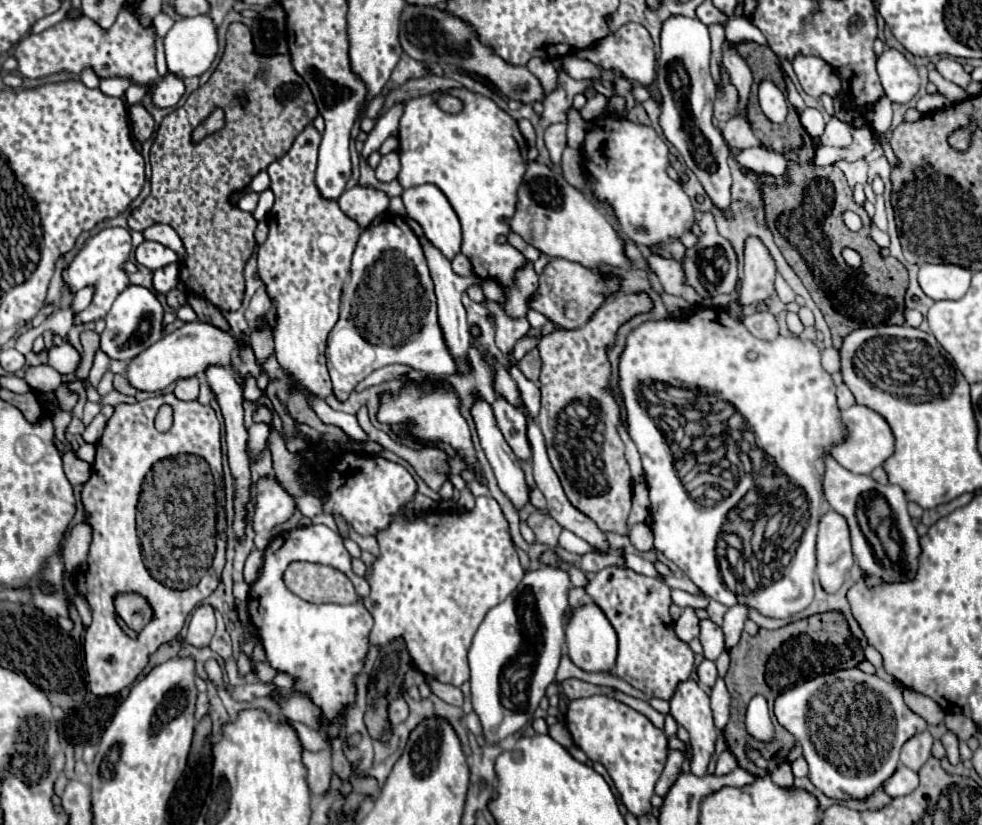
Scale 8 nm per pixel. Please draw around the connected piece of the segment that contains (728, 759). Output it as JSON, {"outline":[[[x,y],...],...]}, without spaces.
{"outline":[[[723,751],[717,759],[717,769],[715,769],[715,775],[727,775],[729,771],[733,771],[737,767],[737,761],[735,757],[731,755],[731,751]]]}

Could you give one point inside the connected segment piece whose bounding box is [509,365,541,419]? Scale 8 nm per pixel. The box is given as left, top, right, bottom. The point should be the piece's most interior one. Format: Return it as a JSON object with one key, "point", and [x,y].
{"point":[529,391]}

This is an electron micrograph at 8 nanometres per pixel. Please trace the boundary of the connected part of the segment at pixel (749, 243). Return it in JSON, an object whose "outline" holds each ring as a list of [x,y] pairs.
{"outline":[[[757,237],[745,239],[745,275],[741,281],[739,301],[741,305],[749,303],[761,303],[765,301],[773,291],[773,279],[775,279],[775,261],[769,255],[767,247]]]}

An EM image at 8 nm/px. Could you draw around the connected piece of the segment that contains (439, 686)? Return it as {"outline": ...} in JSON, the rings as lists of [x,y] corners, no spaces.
{"outline":[[[425,675],[425,683],[431,687],[431,691],[439,697],[439,699],[443,699],[445,703],[451,703],[451,705],[457,705],[457,707],[461,707],[463,705],[463,693],[461,693],[461,689],[459,687],[455,687],[455,685],[447,685],[447,683],[439,683],[435,677],[431,677],[431,675]]]}

